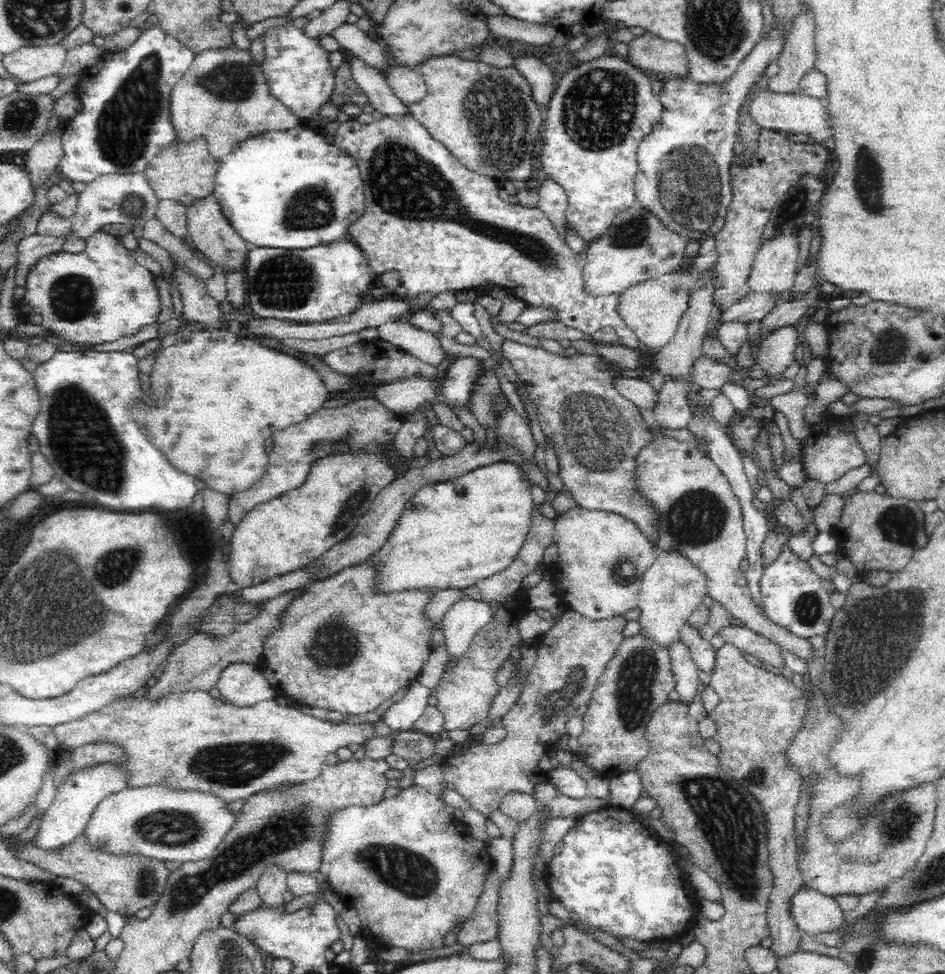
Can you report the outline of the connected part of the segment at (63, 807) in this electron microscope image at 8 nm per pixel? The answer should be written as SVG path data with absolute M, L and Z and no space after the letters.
M102 762L96 766L82 766L80 770L70 772L56 788L54 800L44 812L35 842L46 851L53 851L72 842L78 835L83 835L83 829L103 798L128 787L130 786L127 784L127 775L123 772L122 764Z

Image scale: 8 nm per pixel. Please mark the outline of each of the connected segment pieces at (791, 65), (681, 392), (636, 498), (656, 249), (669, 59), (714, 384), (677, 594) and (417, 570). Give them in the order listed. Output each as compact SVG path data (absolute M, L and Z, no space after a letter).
M802 10L802 13L792 23L792 30L785 39L777 60L779 71L775 76L768 78L767 81L766 88L773 93L798 93L802 77L807 72L810 72L810 69L814 66L814 60L816 60L814 19L812 19L812 13Z
M663 375L662 388L654 404L653 414L662 428L678 430L687 428L691 419L688 394L692 384L686 378L670 378Z
M504 338L502 352L524 382L538 412L537 420L546 439L552 442L559 460L563 486L578 507L589 511L615 512L631 520L655 545L657 513L636 491L637 454L652 443L652 434L638 414L638 407L616 390L616 374L598 356L562 358Z
M635 202L619 212L608 230L596 242L590 242L584 251L587 259L583 268L585 291L594 296L622 293L645 280L677 272L688 242L689 239L668 230L658 217Z
M646 31L634 37L628 45L629 54L626 58L638 69L676 74L676 78L681 79L689 74L687 52L680 43L658 38L658 35Z
M700 355L692 364L692 382L700 389L720 389L730 380L732 369L726 365Z
M674 551L659 552L654 564L644 572L638 592L637 608L641 612L637 620L641 627L638 635L669 650L670 645L681 641L679 633L707 595L707 578L690 559Z
M506 461L476 468L446 482L424 486L407 502L396 528L382 548L366 561L371 563L371 570L376 574L372 591L396 593L426 588L436 588L438 591L462 590L508 568L531 527L531 513L536 510L532 497L533 486L524 471Z

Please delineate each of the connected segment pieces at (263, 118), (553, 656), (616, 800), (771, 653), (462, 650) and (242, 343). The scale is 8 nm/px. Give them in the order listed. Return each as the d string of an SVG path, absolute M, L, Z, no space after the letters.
M233 45L195 55L190 68L172 89L170 121L176 140L186 144L202 137L207 143L209 156L220 160L243 141L260 133L297 128L302 119L272 95L261 64L257 64L249 51Z
M567 610L558 624L544 634L544 638L530 641L536 649L536 662L526 674L516 704L502 718L506 739L496 746L482 744L468 749L459 757L444 759L441 767L447 788L461 794L472 808L486 816L499 808L506 794L533 794L534 784L547 782L546 771L540 770L538 776L538 762L567 734L566 723L576 716L578 708L589 704L608 662L622 643L626 624L622 615L612 620L596 621Z
M637 771L623 772L610 781L610 806L631 810L633 804L642 796L643 784Z
M726 626L720 631L724 643L728 642L738 647L741 652L755 656L770 668L780 671L786 665L784 661L784 652L778 648L778 645L768 641L764 636L759 636L748 628L736 626Z
M468 597L451 603L443 618L441 638L446 641L447 666L465 657L471 642L482 628L494 620L494 612L484 602L475 602Z
M205 330L182 338L173 346L160 351L160 354L157 354L156 364L153 364L153 367L154 372L150 376L150 382L152 382L150 390L152 392L150 392L148 398L144 398L146 402L140 402L132 410L132 416L136 418L139 426L146 432L147 439L159 451L163 452L163 455L170 460L170 464L174 468L203 480L208 487L213 488L216 492L229 496L250 488L250 484L256 483L265 473L268 457L266 452L264 452L264 442L272 436L273 432L281 431L290 425L308 420L312 414L322 407L324 402L329 400L329 391L326 389L322 377L306 362L300 362L300 357L295 356L292 358L292 354L283 353L276 349L268 350L268 347L260 346L258 340L238 338L238 335L226 330Z

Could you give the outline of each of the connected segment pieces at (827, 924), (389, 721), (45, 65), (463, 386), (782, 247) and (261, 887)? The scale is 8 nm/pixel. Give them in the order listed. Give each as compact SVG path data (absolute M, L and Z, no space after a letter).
M804 884L800 886L798 892L794 892L794 896L790 900L790 917L796 923L798 932L803 934L803 937L808 938L817 938L822 933L838 930L844 922L844 912L834 897L826 896L816 889L806 887Z
M418 681L412 683L402 699L386 709L381 721L394 732L411 731L428 706L428 690Z
M23 45L4 55L2 64L12 80L22 84L58 74L66 57L66 49L61 45Z
M457 357L445 371L442 382L444 397L452 406L460 408L472 398L475 384L484 374L482 361L477 357Z
M797 233L776 234L761 242L748 284L752 292L778 294L794 284L799 255Z
M272 864L266 868L257 883L257 891L264 907L284 905L284 893L287 888L287 877L282 867Z

